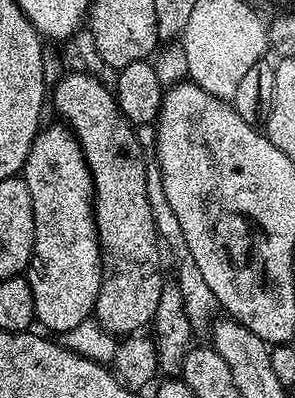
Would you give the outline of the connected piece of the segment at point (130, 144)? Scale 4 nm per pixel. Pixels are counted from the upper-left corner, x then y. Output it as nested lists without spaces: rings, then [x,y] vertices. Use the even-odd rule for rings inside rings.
[[[85,71],[63,74],[53,86],[51,94],[57,115],[75,133],[83,149],[87,165],[91,170],[93,183],[93,211],[96,217],[96,232],[99,233],[101,279],[96,298],[94,317],[96,321],[117,337],[139,332],[143,326],[151,324],[158,307],[166,277],[162,275],[162,245],[157,233],[149,197],[146,195],[146,169],[148,162],[144,150],[136,137],[135,128],[117,107],[113,90],[95,75]]]

